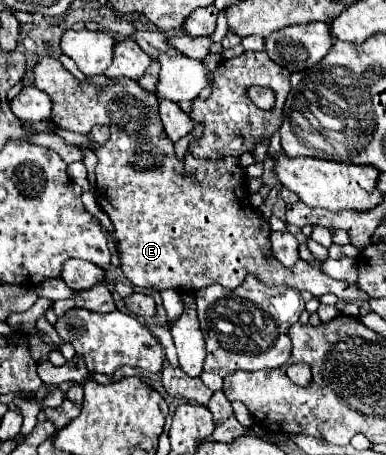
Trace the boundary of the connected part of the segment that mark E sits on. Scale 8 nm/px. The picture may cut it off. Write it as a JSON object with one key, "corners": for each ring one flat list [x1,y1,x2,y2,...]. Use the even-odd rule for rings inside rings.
{"corners":[[45,56,35,64,35,86,51,96,53,112,51,122,63,130,87,136,93,126,109,126,111,136,103,146,93,146,93,152,99,160,97,164,97,190,95,198,99,206,107,212,115,226,115,236,121,248,121,268,127,280,139,288,165,290,175,288,181,294,193,294,203,286,219,284,223,288,237,288,247,274,259,278,267,286,289,286,295,290,307,290,315,298,333,292,337,298,367,300,367,294,353,284,339,282,313,268,305,260,297,260,293,268,285,268,271,250,269,222,249,204,249,188,245,182,245,168,239,164,239,158,209,160,197,158,187,152,181,158,175,156,175,144,171,144,161,118,159,118,159,100,153,92,139,88,131,78,107,78,105,74,89,76,77,80,57,58]]}

